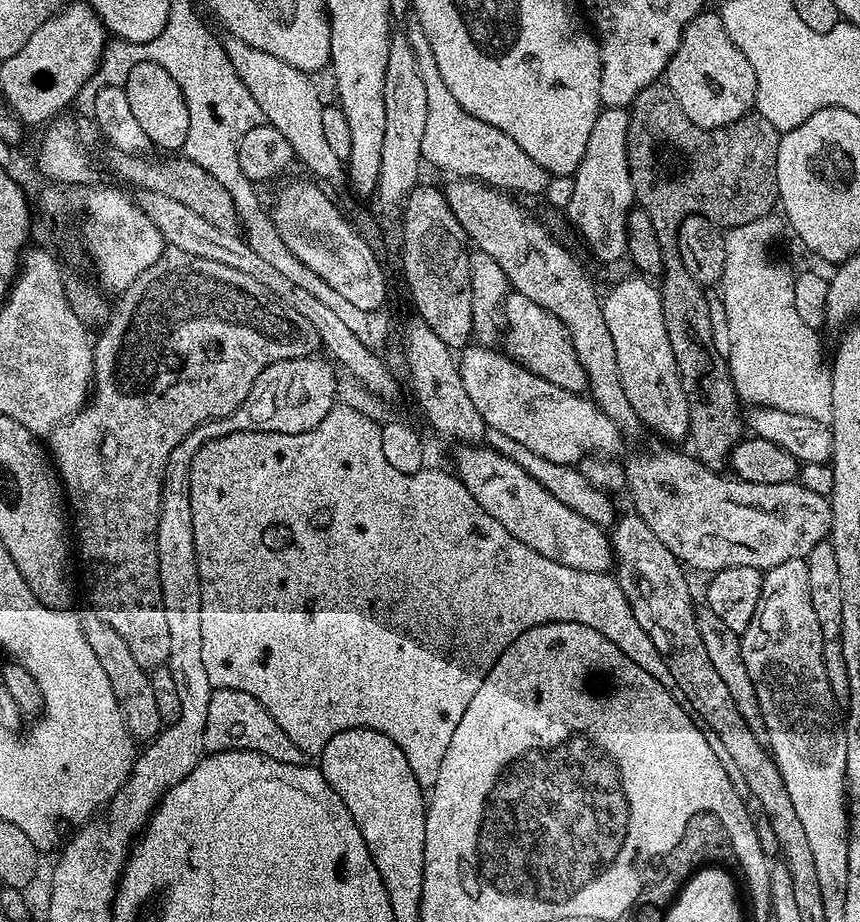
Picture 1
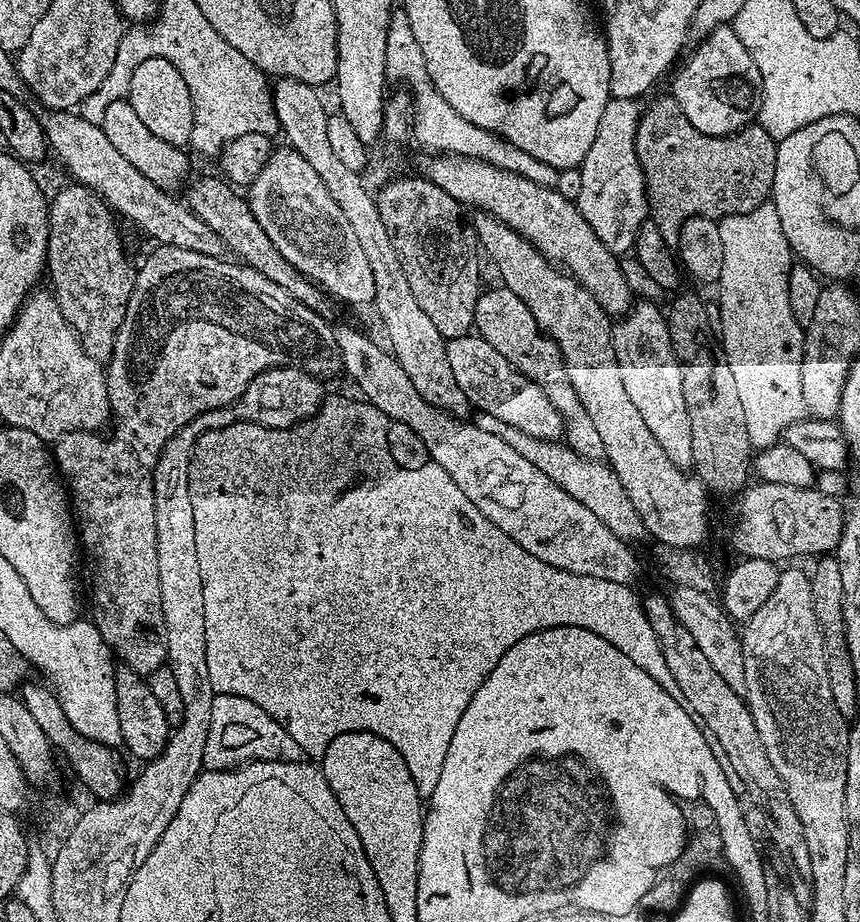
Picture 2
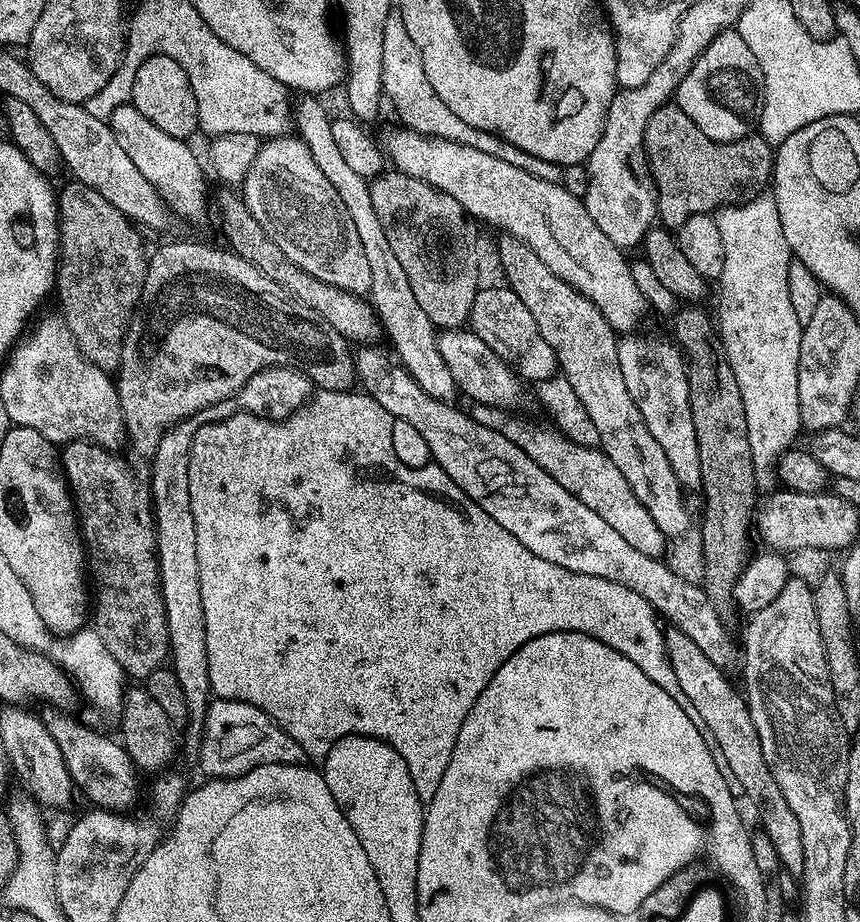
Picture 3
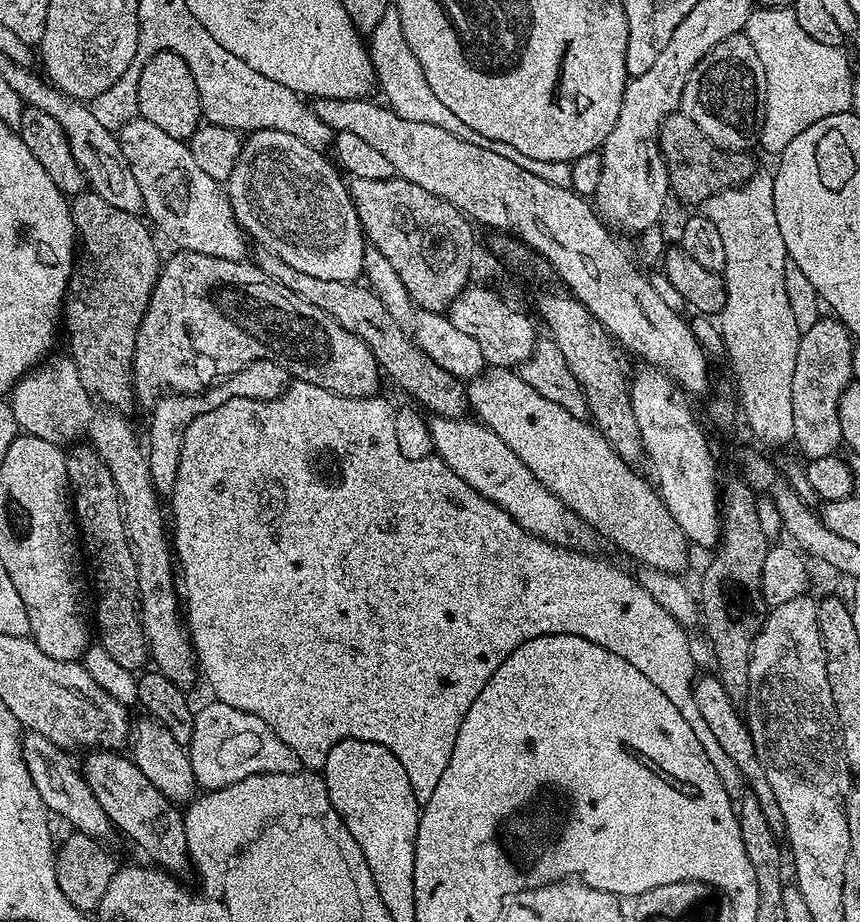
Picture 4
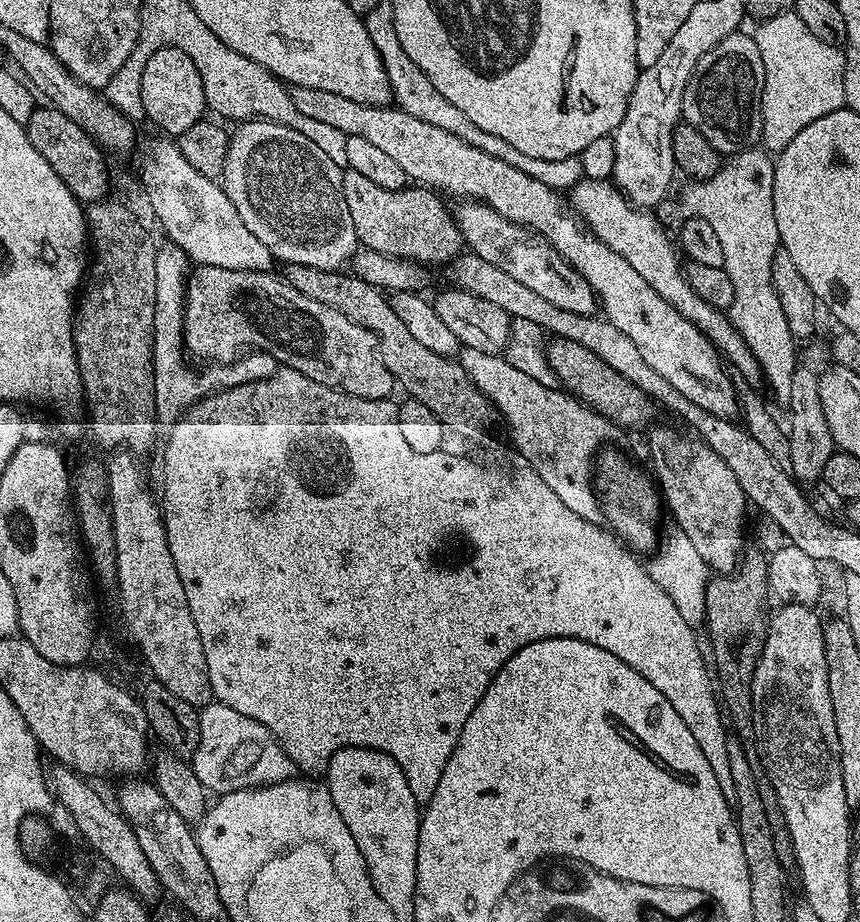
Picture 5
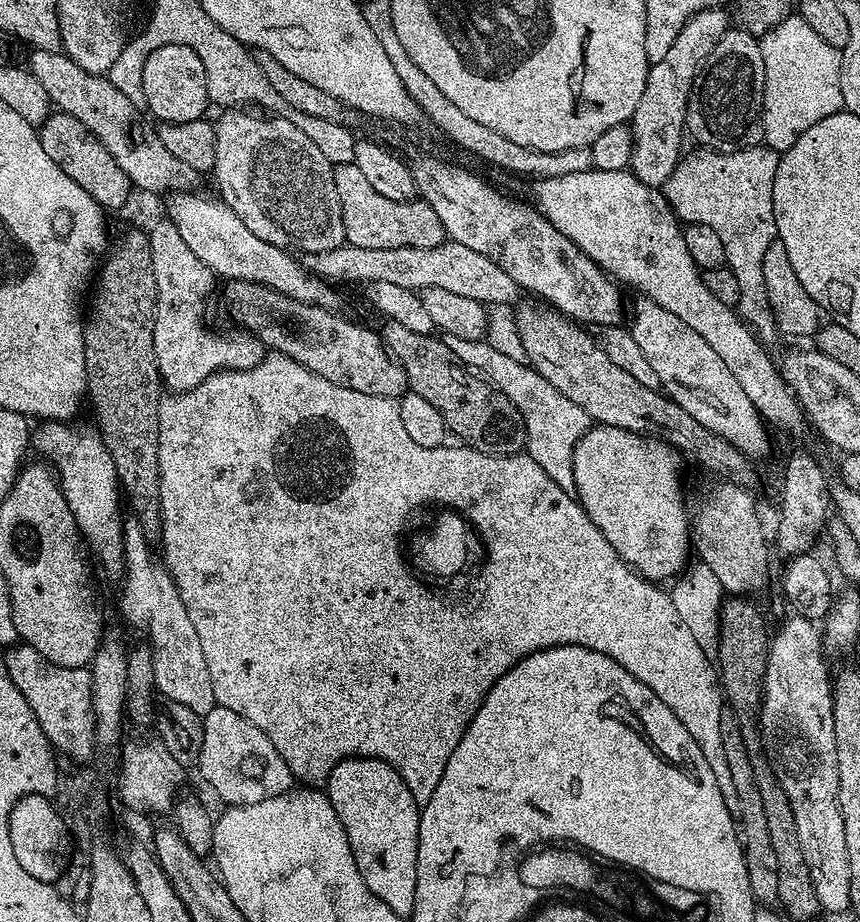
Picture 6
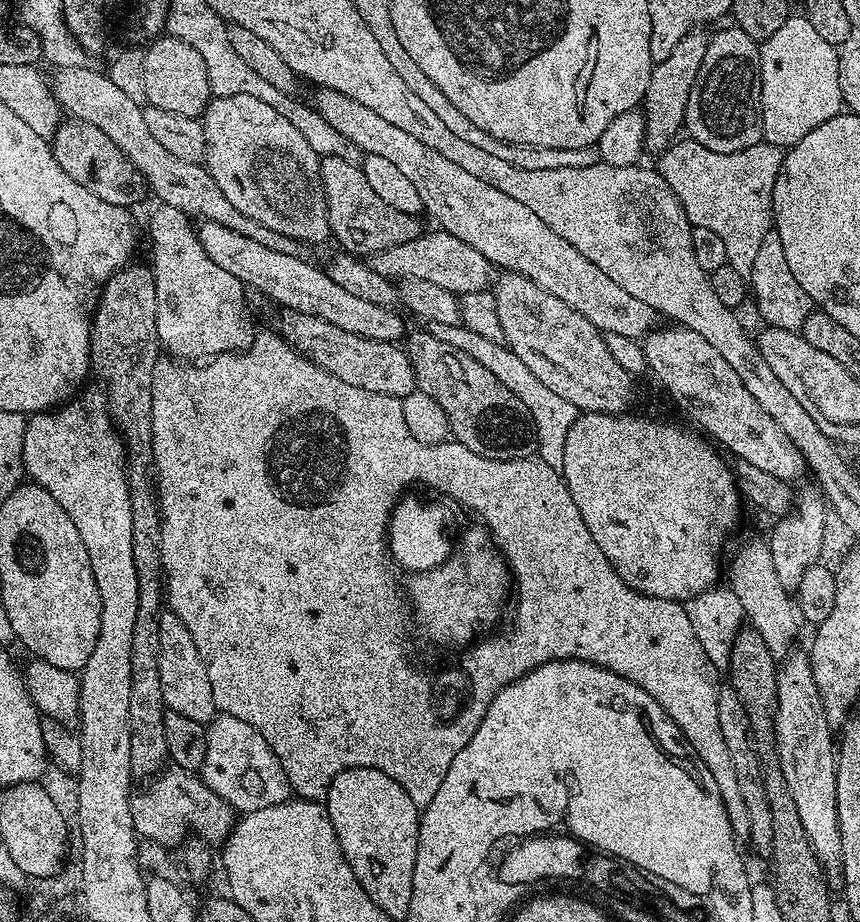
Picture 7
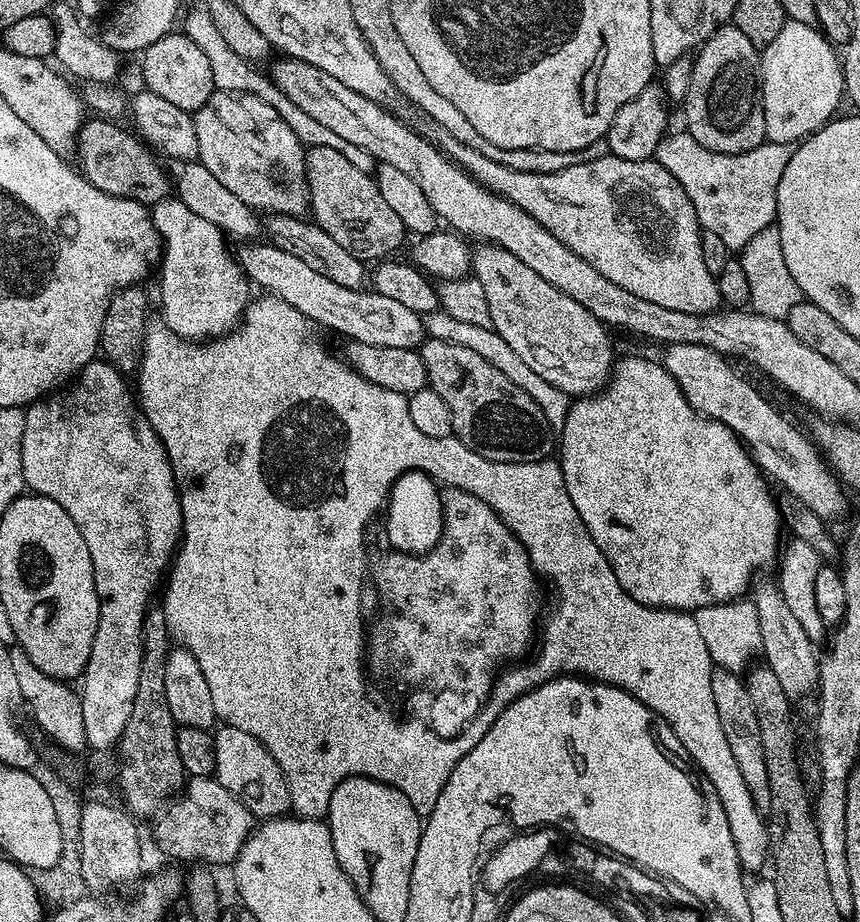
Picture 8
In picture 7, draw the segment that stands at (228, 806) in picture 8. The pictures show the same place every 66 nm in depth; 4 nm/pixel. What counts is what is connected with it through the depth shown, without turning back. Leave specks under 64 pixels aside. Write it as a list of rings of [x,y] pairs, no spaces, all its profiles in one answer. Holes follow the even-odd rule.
[[[168,766],[149,784],[152,785],[145,792],[132,796],[132,817],[137,837],[149,836],[164,848],[176,849],[189,839],[191,832],[213,846],[223,845],[227,841],[238,819],[237,813],[214,790],[210,790],[199,775]]]

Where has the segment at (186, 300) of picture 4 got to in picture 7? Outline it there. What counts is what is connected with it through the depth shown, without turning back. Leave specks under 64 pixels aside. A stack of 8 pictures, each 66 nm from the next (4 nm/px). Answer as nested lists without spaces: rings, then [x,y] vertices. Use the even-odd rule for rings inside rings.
[[[281,311],[279,335],[306,359],[313,360],[320,368],[325,368],[334,378],[342,378],[342,382],[350,382],[350,386],[358,386],[362,390],[370,390],[374,394],[403,397],[417,391],[414,370],[410,366],[407,351],[399,343],[391,340],[371,340],[358,334],[350,334],[350,330],[342,330],[326,322],[326,318],[318,318],[301,312]]]

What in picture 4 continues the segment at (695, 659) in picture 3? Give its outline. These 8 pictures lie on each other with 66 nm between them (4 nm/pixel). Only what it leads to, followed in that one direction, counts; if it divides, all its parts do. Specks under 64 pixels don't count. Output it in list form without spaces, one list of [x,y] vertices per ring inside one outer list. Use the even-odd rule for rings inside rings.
[[[715,674],[703,676],[701,675],[692,685],[694,700],[698,702],[698,714],[702,714],[702,722],[706,722],[706,726],[710,726],[714,738],[718,738],[718,746],[722,746],[726,758],[730,758],[733,769],[744,775],[744,780],[748,783],[747,791],[757,796],[758,804],[773,831],[777,834],[783,833],[785,827],[782,809],[778,807],[778,798],[774,798],[774,790],[770,790],[770,782],[766,782],[766,774],[756,757],[754,742],[751,734],[748,733],[748,726],[741,709],[728,697],[719,676]]]

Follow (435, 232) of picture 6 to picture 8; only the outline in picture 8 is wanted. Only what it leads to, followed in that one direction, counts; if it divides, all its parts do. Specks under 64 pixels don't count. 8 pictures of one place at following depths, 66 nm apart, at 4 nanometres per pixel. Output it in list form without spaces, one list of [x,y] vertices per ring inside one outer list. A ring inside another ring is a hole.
[[[330,146],[308,148],[304,165],[308,171],[308,199],[314,222],[338,246],[350,250],[350,254],[359,256],[365,262],[379,262],[391,257],[392,252],[406,237],[402,218],[394,214],[391,206],[386,206],[378,190],[375,179],[362,173],[357,166]]]

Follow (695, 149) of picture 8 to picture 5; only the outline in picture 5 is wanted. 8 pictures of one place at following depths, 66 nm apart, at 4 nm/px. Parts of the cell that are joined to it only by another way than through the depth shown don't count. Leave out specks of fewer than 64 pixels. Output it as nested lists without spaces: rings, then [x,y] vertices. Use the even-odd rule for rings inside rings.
[[[759,147],[735,153],[729,160],[732,161],[713,176],[688,182],[680,192],[680,208],[685,217],[706,218],[718,233],[723,268],[734,282],[734,302],[726,315],[760,364],[763,383],[772,387],[780,402],[787,402],[798,363],[798,341],[788,324],[774,279],[776,254],[782,248],[778,222],[774,222],[776,166],[773,157]]]

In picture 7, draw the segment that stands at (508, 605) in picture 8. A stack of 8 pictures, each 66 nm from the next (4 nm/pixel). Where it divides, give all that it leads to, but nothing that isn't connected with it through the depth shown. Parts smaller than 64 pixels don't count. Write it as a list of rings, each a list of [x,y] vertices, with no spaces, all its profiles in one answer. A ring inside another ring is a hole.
[[[483,526],[466,529],[464,537],[462,535],[459,537],[458,550],[453,551],[444,564],[430,569],[428,572],[411,573],[407,578],[409,580],[406,596],[410,601],[411,611],[412,608],[416,611],[416,620],[420,623],[421,630],[436,644],[469,643],[468,645],[471,645],[477,639],[476,632],[484,634],[493,627],[491,624],[496,620],[496,611],[503,606],[504,599],[508,596],[508,588],[510,592],[508,564],[500,555],[500,550],[496,547],[492,533]]]

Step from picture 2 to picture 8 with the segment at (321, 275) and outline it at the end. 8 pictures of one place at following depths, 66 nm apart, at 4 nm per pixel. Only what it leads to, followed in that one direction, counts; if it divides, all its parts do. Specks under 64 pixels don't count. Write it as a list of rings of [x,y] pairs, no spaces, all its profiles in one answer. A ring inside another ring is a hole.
[[[215,91],[212,97],[194,113],[194,130],[198,133],[198,163],[206,166],[226,190],[232,191],[237,198],[242,198],[246,206],[250,206],[260,214],[283,214],[285,216],[303,217],[309,211],[308,171],[304,165],[305,145],[286,126],[286,122],[262,98],[251,96],[245,92]]]

